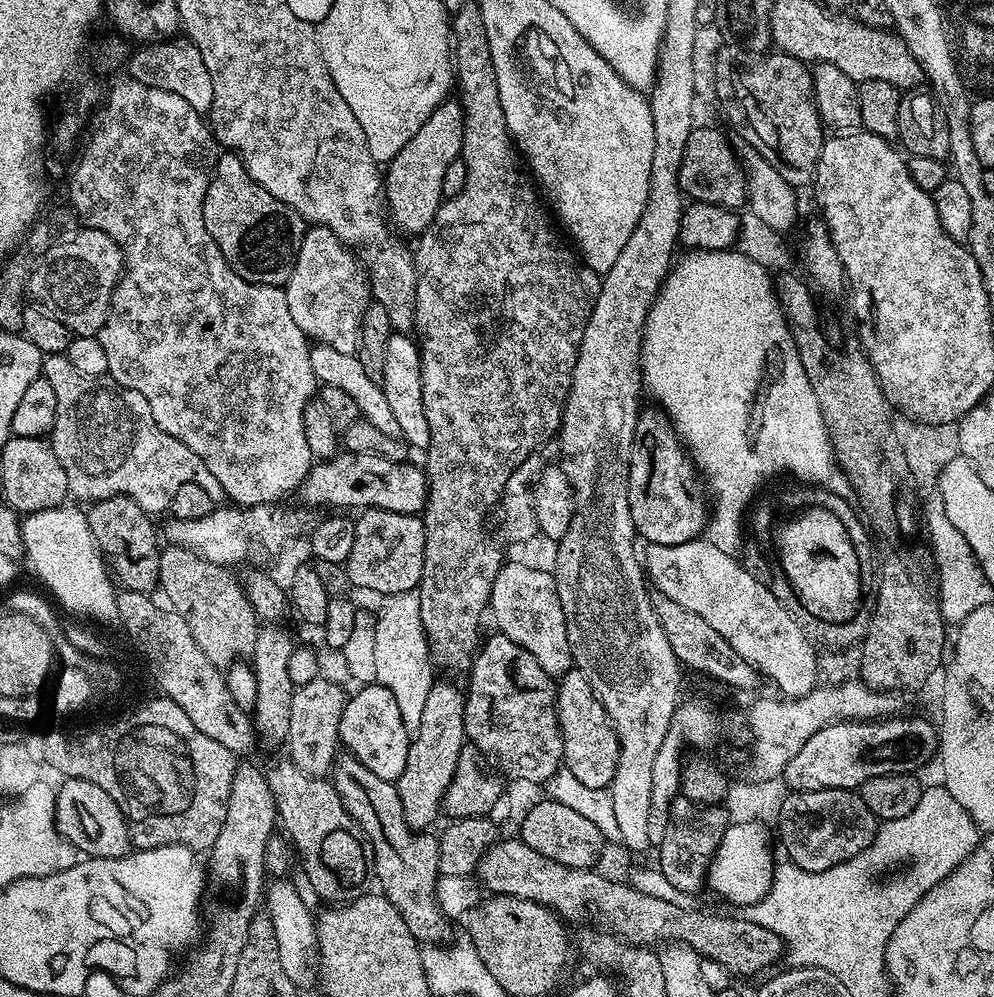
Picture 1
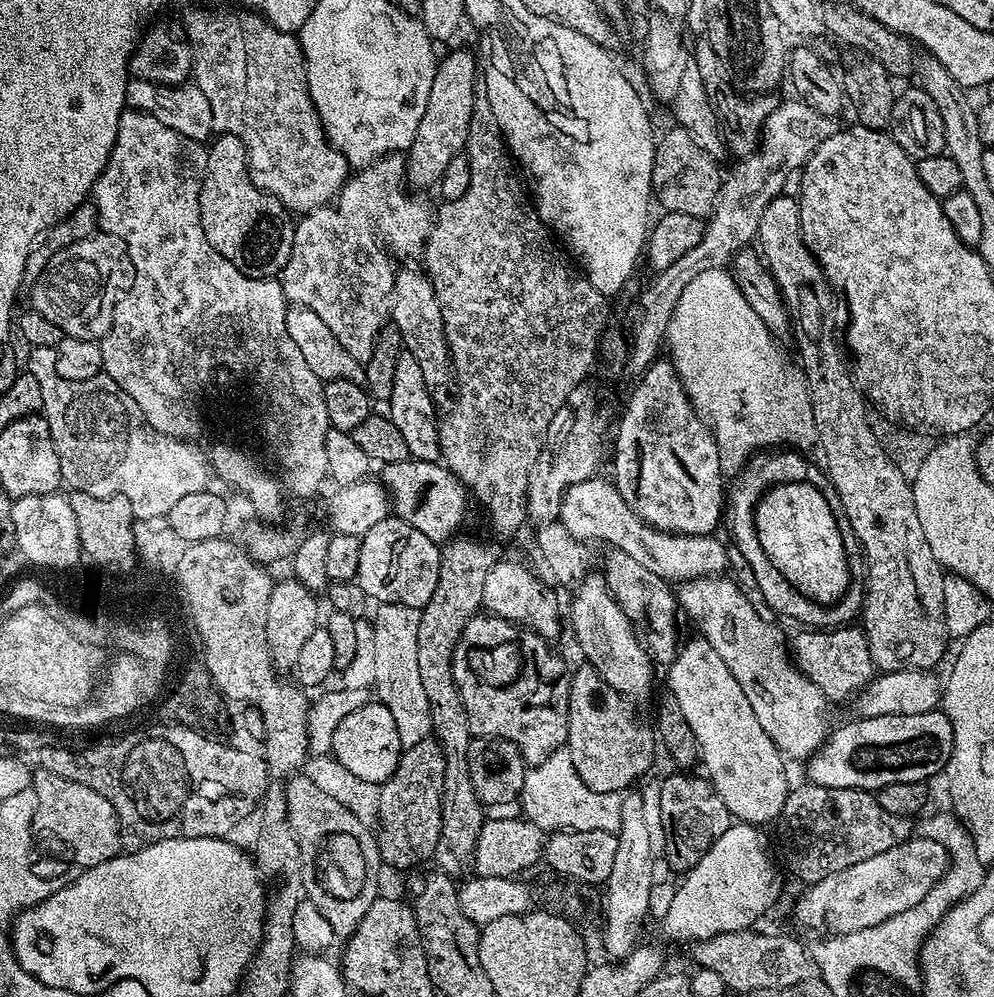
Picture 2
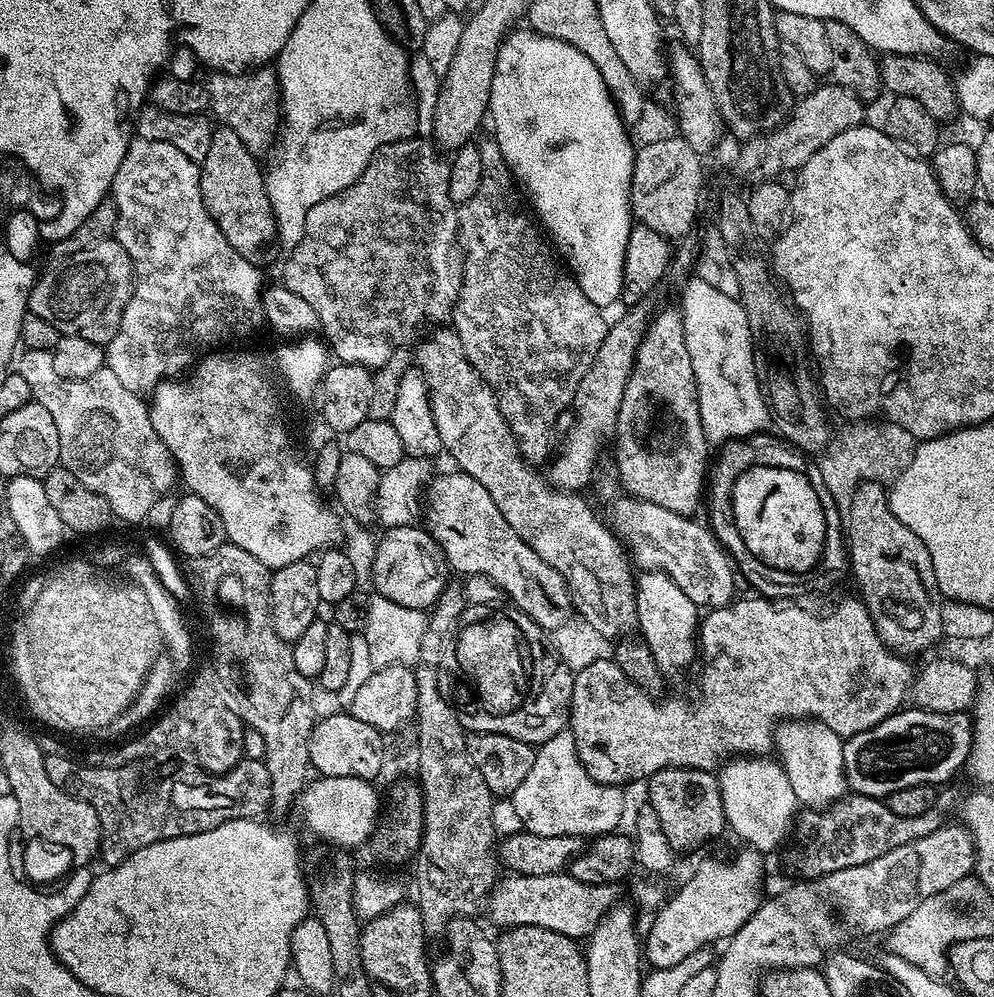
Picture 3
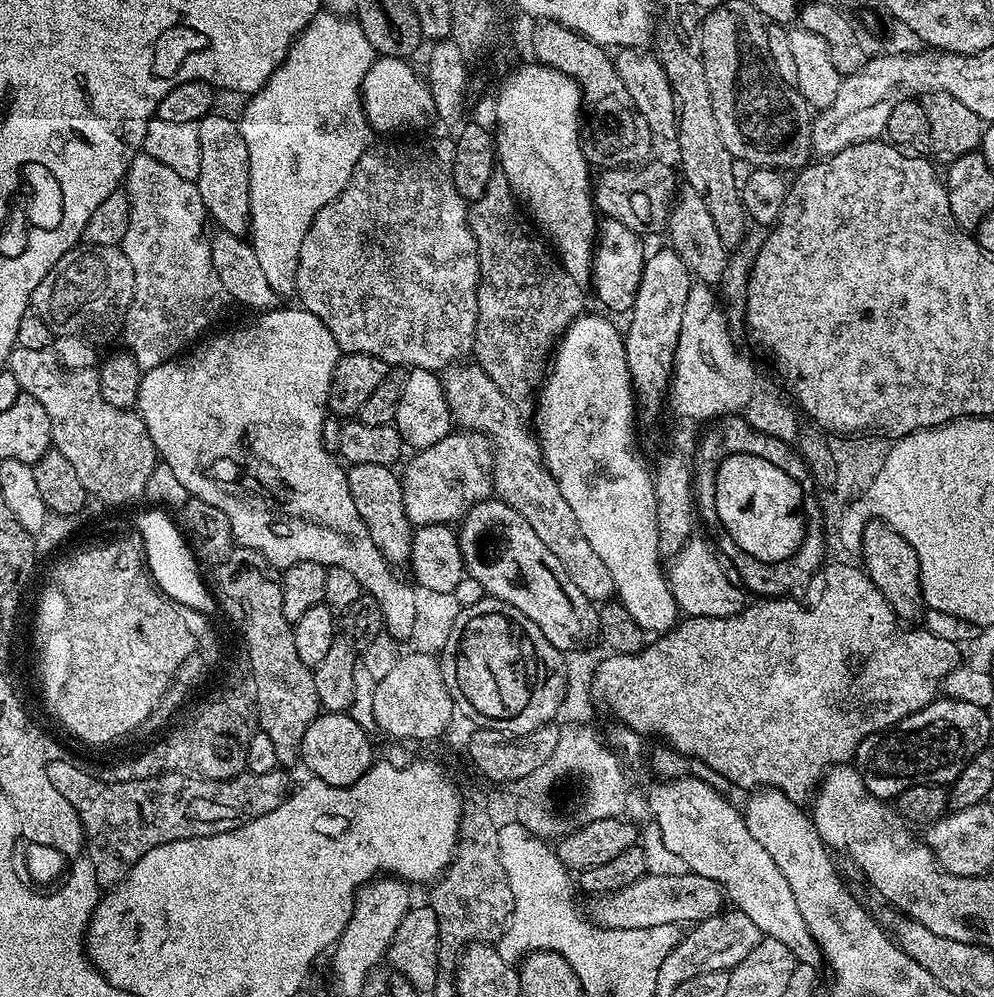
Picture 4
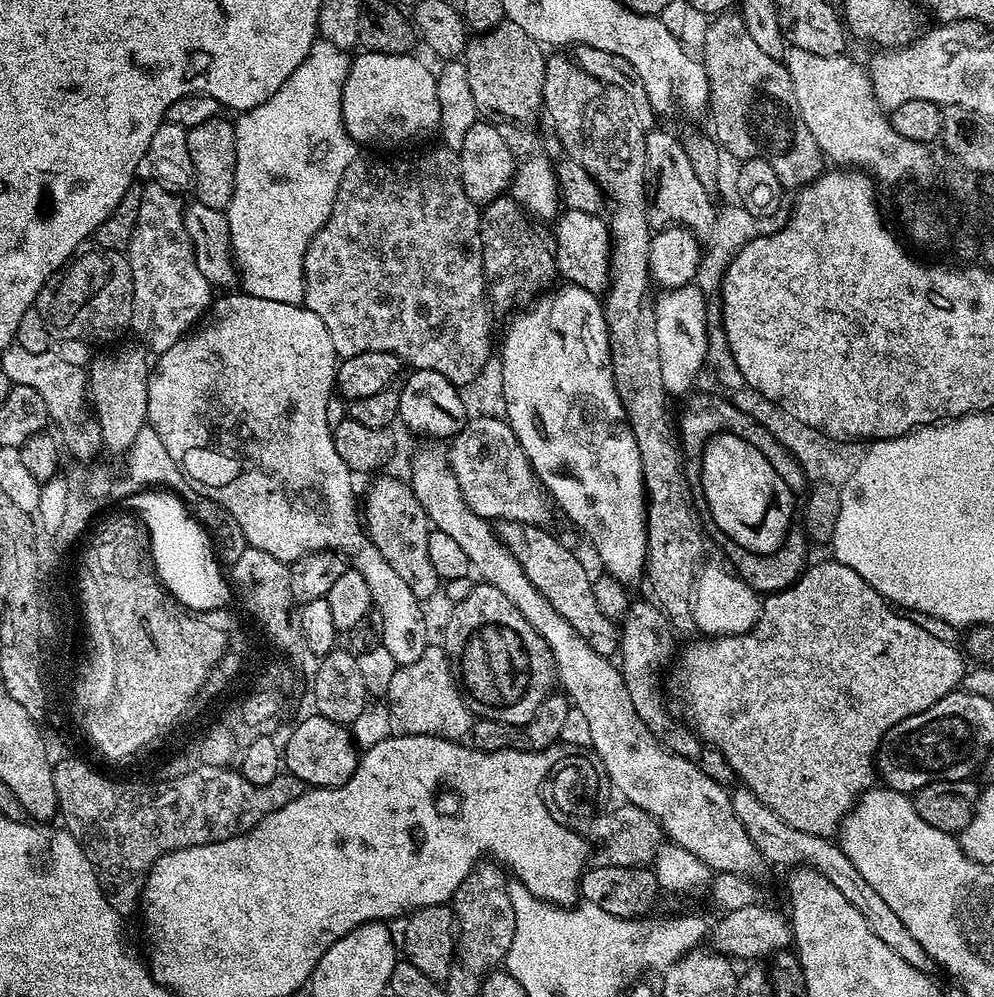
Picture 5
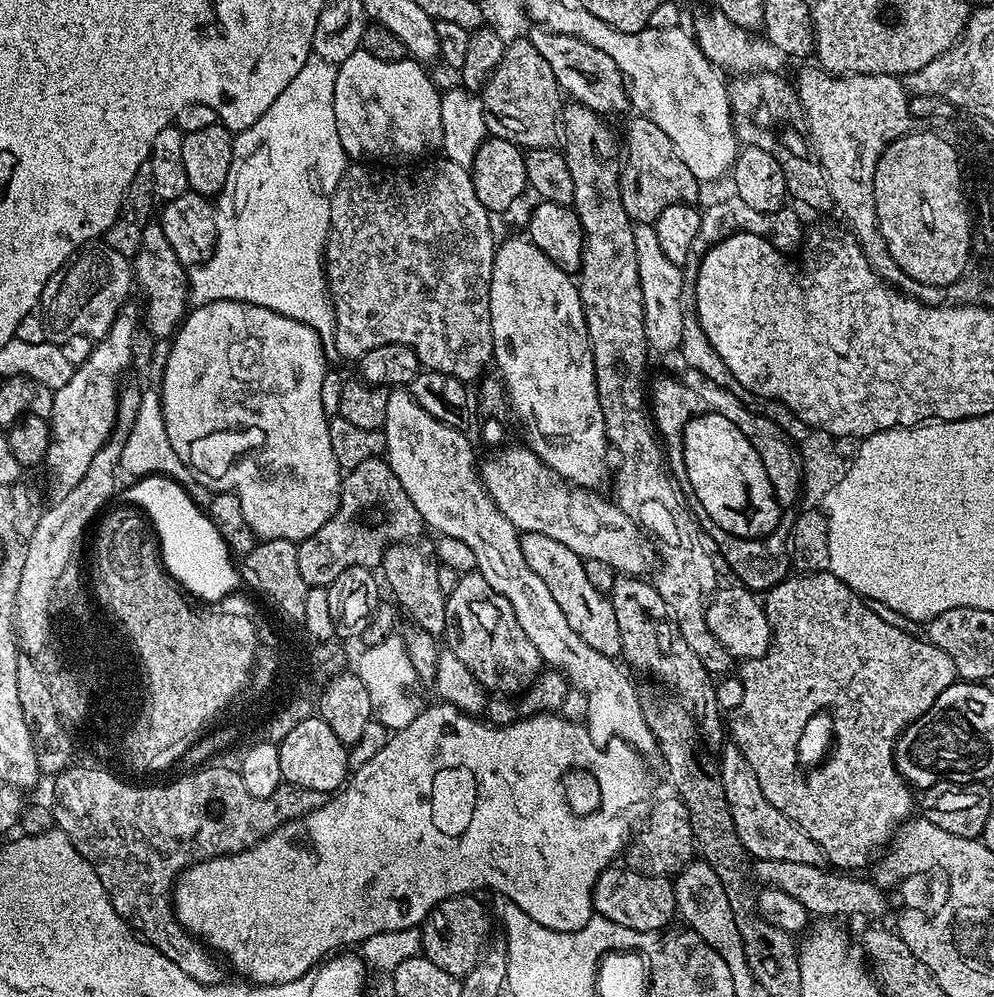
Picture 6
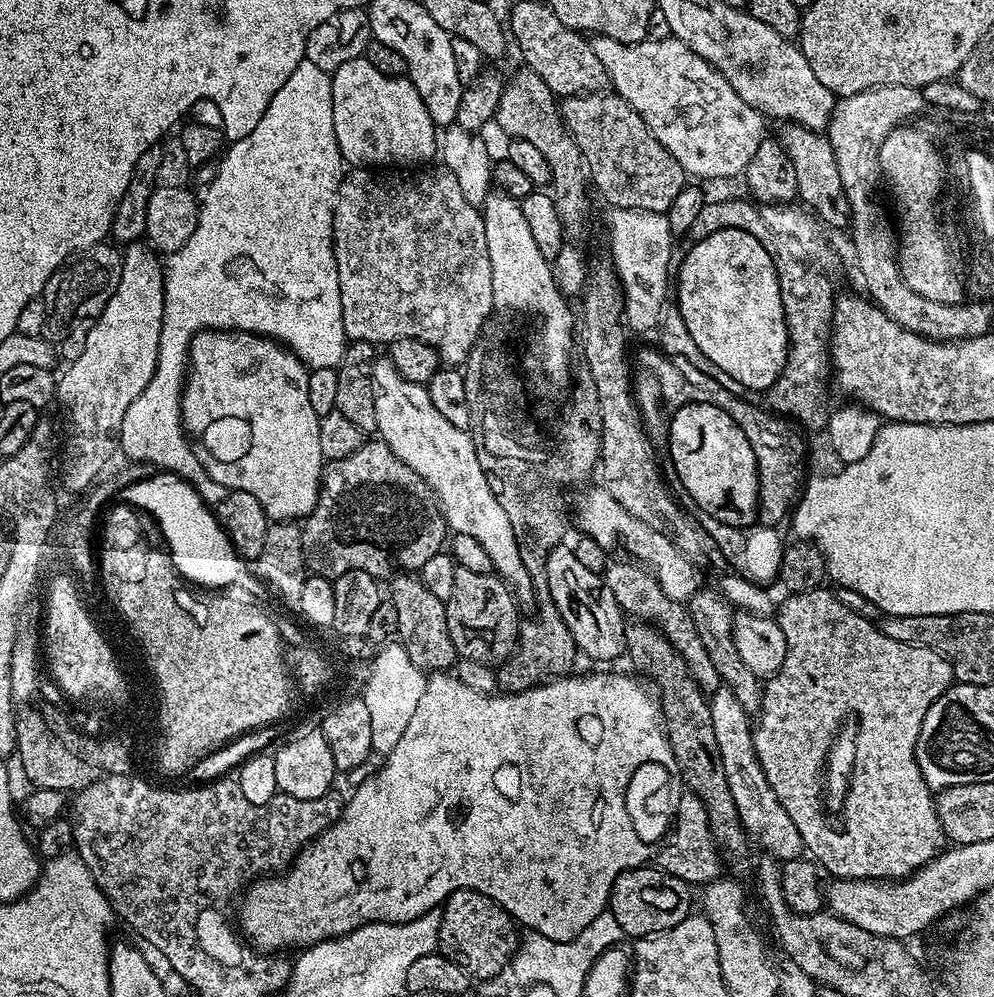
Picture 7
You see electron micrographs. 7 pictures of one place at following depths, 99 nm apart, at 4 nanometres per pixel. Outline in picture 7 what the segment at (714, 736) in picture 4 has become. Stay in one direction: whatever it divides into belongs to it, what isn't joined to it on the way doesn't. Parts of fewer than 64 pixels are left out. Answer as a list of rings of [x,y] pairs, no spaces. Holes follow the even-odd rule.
[[[821,586],[809,592],[788,594],[784,596],[784,601],[779,601],[774,619],[780,625],[782,634],[786,634],[786,662],[782,662],[780,669],[773,676],[767,677],[764,684],[764,697],[752,729],[754,750],[766,774],[766,782],[770,782],[774,794],[778,794],[778,802],[782,802],[794,826],[798,826],[798,834],[802,834],[807,855],[829,877],[838,880],[902,880],[923,864],[935,860],[946,848],[946,837],[936,813],[933,789],[928,787],[926,778],[922,778],[922,770],[916,761],[916,743],[926,718],[926,710],[930,710],[930,706],[934,706],[934,702],[938,702],[941,694],[954,683],[952,667],[941,652],[921,644],[898,642],[898,638],[886,638],[886,634],[882,634],[882,630],[871,619],[844,606],[835,591],[827,592],[826,589]]]

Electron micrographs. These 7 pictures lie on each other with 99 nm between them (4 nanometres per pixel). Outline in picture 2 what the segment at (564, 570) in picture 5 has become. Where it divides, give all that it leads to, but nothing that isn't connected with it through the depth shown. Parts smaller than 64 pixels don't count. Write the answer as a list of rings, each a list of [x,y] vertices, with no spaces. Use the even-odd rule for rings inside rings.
[[[411,458],[402,462],[385,464],[379,469],[379,483],[388,493],[391,511],[404,520],[414,530],[422,530],[426,538],[437,542],[447,542],[457,535],[464,511],[470,504],[470,496],[459,478],[449,472],[440,462],[422,462]]]

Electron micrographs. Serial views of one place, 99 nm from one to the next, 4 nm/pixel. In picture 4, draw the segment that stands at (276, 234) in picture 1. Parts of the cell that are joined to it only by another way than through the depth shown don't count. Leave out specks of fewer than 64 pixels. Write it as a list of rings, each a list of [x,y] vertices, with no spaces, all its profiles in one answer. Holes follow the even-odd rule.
[[[213,114],[199,123],[198,142],[202,150],[202,166],[194,181],[202,194],[205,213],[216,219],[216,228],[231,236],[243,237],[250,222],[250,174],[246,138],[242,138],[239,123],[228,116]]]

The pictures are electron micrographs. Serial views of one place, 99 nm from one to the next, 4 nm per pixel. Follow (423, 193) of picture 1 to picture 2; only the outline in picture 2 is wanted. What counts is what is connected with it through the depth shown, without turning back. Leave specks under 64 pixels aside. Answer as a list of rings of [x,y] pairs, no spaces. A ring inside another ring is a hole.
[[[456,48],[445,56],[443,53],[436,65],[434,82],[430,85],[430,102],[426,102],[426,114],[422,114],[422,122],[418,122],[418,134],[414,134],[414,142],[406,149],[406,180],[413,189],[435,189],[442,178],[442,170],[446,170],[446,165],[450,163],[450,158],[463,153],[464,143],[470,134],[470,114],[474,114],[477,95],[475,54],[464,48]]]

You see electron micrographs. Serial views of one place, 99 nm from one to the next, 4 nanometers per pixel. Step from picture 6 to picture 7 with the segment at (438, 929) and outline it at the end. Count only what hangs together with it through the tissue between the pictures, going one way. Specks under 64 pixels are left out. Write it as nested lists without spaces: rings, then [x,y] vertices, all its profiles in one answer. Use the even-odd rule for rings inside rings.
[[[463,888],[450,894],[442,905],[438,951],[474,974],[477,981],[492,980],[503,968],[505,971],[509,967],[516,954],[522,939],[521,933],[516,931],[518,925],[505,908],[498,907],[486,894]]]

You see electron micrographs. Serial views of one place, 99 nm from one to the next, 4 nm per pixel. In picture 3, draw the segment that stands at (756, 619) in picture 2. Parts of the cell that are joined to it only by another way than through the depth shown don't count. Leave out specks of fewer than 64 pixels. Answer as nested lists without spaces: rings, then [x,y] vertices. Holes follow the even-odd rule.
[[[784,722],[776,729],[774,748],[794,786],[796,803],[807,809],[824,810],[845,798],[849,791],[844,773],[844,740],[830,726],[819,722]]]

